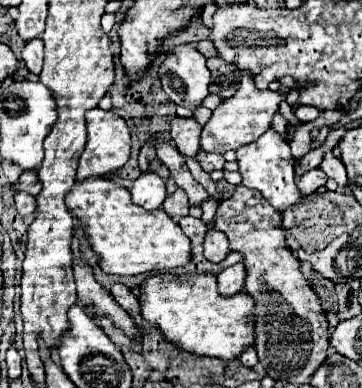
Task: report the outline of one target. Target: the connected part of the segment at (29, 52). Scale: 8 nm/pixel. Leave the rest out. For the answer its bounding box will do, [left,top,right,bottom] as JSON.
[22,39,42,73]

